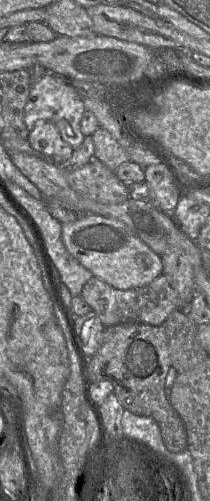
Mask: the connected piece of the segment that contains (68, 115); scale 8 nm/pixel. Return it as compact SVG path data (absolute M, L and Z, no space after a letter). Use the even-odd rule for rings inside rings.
M47 72L30 88L28 101L24 110L24 122L29 132L33 130L39 120L54 123L57 126L62 139L75 149L82 144L84 139L80 123L85 111L83 99L69 83L69 80Z

